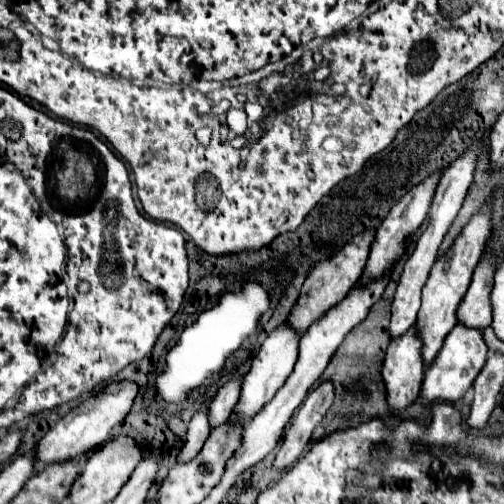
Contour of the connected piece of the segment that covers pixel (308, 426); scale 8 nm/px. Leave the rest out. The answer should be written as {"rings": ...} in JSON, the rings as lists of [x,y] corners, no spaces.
{"rings":[[[323,382],[309,392],[301,410],[297,412],[295,420],[291,422],[281,440],[281,448],[273,464],[277,470],[285,470],[287,466],[295,464],[295,460],[299,460],[299,456],[303,454],[305,446],[311,440],[311,432],[323,420],[325,412],[331,408],[333,398],[335,398],[333,382]]]}

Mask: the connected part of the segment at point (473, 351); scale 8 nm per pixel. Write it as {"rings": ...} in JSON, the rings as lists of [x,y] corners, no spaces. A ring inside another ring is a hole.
{"rings":[[[457,324],[445,338],[445,344],[441,352],[435,356],[435,360],[427,366],[425,370],[425,380],[423,380],[423,402],[455,402],[459,400],[467,388],[473,384],[481,368],[485,366],[487,360],[487,344],[483,340],[481,330],[477,328],[467,328],[463,324]]]}

